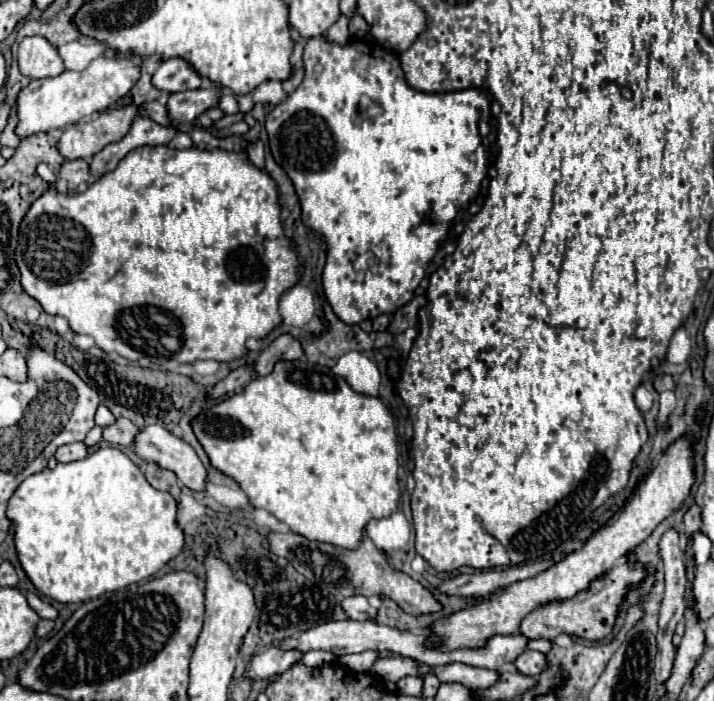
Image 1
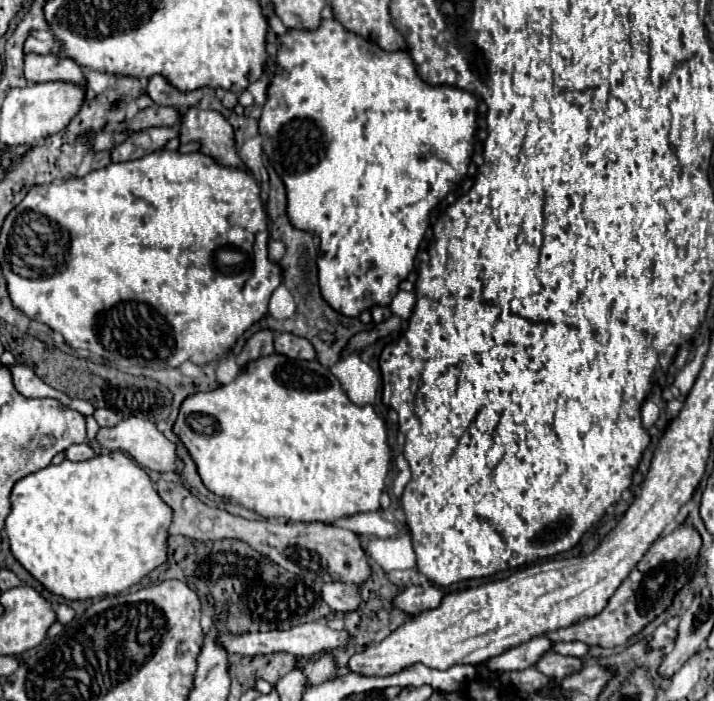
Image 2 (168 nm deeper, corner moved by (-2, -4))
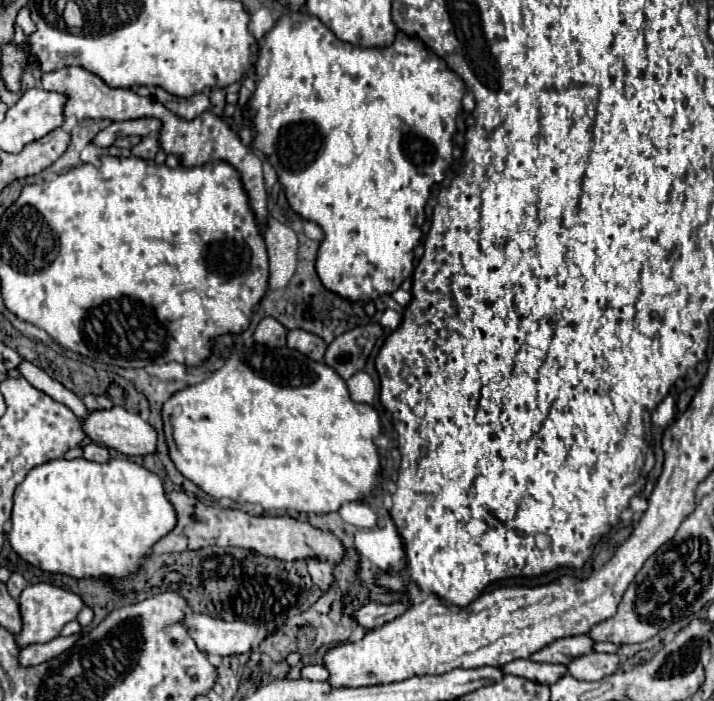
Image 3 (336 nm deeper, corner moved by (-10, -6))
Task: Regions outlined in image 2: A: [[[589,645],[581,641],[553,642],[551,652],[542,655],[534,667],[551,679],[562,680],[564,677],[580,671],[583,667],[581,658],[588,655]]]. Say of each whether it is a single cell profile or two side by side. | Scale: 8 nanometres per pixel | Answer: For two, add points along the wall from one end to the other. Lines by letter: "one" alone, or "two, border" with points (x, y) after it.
A: two, border (551, 652), (555, 651), (560, 654), (578, 656), (580, 658)

